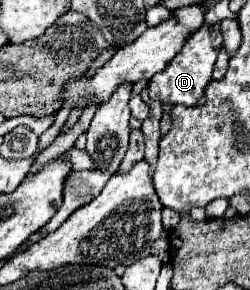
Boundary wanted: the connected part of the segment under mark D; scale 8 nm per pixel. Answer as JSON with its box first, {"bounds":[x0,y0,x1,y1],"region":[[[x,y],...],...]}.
{"bounds":[149,26,223,106],"region":[[[203,26],[199,32],[189,36],[183,50],[173,58],[173,62],[167,66],[167,70],[155,74],[149,80],[149,96],[163,104],[183,104],[183,106],[195,106],[197,100],[205,94],[207,82],[211,80],[213,66],[219,54],[219,48],[223,44],[223,36],[219,26]]]}

